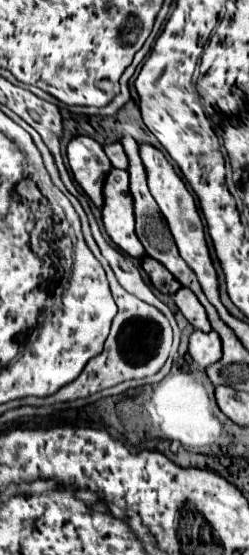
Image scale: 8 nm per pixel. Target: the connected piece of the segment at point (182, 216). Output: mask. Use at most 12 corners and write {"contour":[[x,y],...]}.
{"contour":[[140,144],[150,194],[180,256],[228,324],[192,194],[158,148]]}

